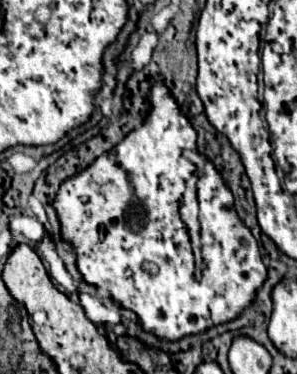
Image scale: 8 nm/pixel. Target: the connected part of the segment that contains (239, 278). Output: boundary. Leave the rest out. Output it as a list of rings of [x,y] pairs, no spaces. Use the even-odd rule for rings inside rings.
[[[157,81],[149,91],[149,111],[145,121],[127,133],[111,153],[103,153],[103,157],[97,157],[87,169],[83,169],[83,173],[63,181],[53,201],[61,223],[61,239],[77,253],[77,269],[85,283],[105,289],[115,303],[137,315],[143,331],[149,331],[163,341],[179,341],[187,335],[199,335],[215,325],[237,319],[245,307],[255,301],[259,287],[267,279],[267,267],[261,261],[259,243],[243,221],[239,221],[233,193],[211,163],[205,165],[207,169],[199,179],[199,189],[203,189],[203,267],[201,277],[195,275],[189,231],[179,217],[179,203],[185,191],[185,179],[179,179],[179,171],[193,169],[183,151],[195,149],[195,145],[195,127],[187,121],[187,115],[179,109],[179,103],[171,97],[167,85]],[[143,261],[153,261],[159,267],[157,275],[147,277],[141,269]]]

